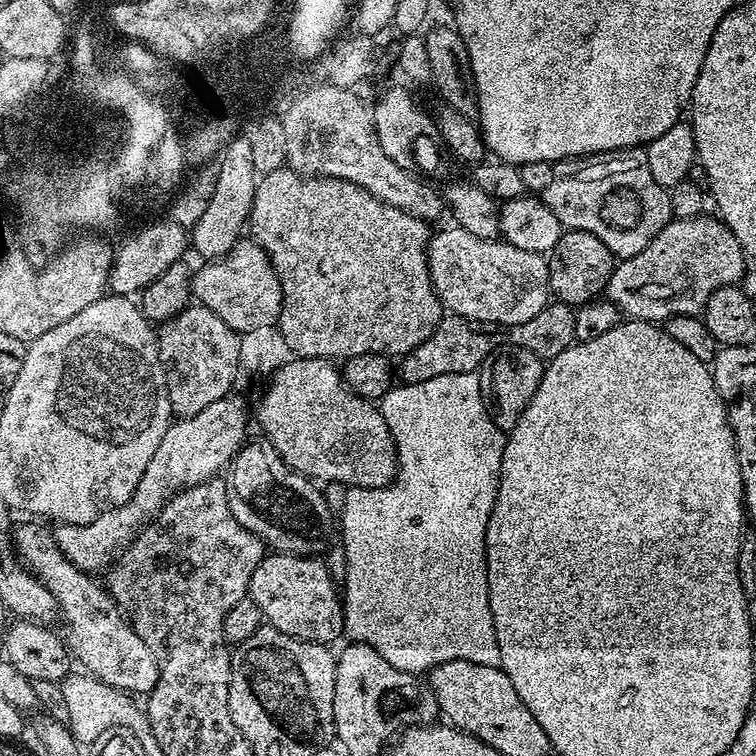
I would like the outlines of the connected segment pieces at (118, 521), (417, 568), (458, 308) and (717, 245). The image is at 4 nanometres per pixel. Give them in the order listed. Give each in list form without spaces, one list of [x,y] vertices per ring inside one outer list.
[[[229,394],[223,400],[211,403],[210,406],[206,406],[204,410],[194,414],[193,417],[173,419],[172,423],[168,425],[166,434],[162,434],[162,442],[158,442],[158,450],[154,450],[154,455],[150,457],[150,462],[146,466],[146,474],[142,474],[142,482],[138,482],[130,502],[94,518],[94,522],[56,524],[54,535],[62,554],[66,554],[66,558],[70,558],[70,562],[74,562],[74,566],[78,566],[86,573],[97,574],[96,572],[100,571],[103,573],[115,564],[117,556],[132,543],[132,539],[138,535],[140,529],[150,524],[154,517],[164,509],[164,503],[168,499],[183,488],[198,486],[202,482],[219,477],[231,465],[232,459],[246,443],[248,436],[246,434],[248,420],[250,424],[250,408],[244,405],[242,397],[236,395]]]
[[[477,373],[444,374],[430,378],[427,382],[395,385],[382,396],[378,407],[396,446],[397,469],[391,484],[385,488],[348,488],[344,505],[340,508],[340,532],[346,552],[346,580],[342,587],[344,605],[344,632],[349,641],[368,644],[390,666],[417,674],[427,674],[442,662],[461,660],[474,662],[478,666],[500,667],[500,651],[494,630],[494,618],[490,614],[488,593],[488,567],[486,566],[486,526],[490,522],[492,507],[497,500],[500,485],[502,454],[505,453],[507,433],[495,426],[482,402],[480,377]]]
[[[449,226],[428,241],[428,269],[434,290],[438,294],[441,305],[451,315],[461,316],[467,320],[475,320],[481,326],[488,324],[521,324],[530,322],[534,314],[538,314],[550,302],[548,291],[548,262],[539,252],[518,250],[518,246],[504,243],[503,239],[483,240],[466,230]]]
[[[705,214],[685,220],[672,219],[652,239],[650,246],[638,254],[621,259],[612,269],[612,277],[606,289],[606,298],[625,317],[649,322],[663,322],[675,316],[700,316],[714,290],[731,284],[739,285],[744,276],[746,253],[734,238],[724,221],[715,215]]]

